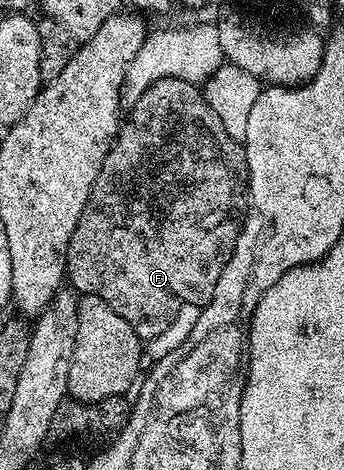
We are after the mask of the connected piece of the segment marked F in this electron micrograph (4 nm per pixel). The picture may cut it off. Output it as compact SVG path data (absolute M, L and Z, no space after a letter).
M165 78L149 86L149 90L145 90L145 94L141 94L141 98L136 103L138 107L135 116L123 132L118 149L112 152L110 160L107 160L104 176L100 176L95 195L85 202L85 210L81 210L81 218L73 230L73 238L69 238L66 279L76 293L101 298L113 310L117 310L117 314L121 314L121 318L125 318L125 322L129 322L129 326L135 328L140 341L146 342L157 338L161 330L169 327L169 322L173 322L182 304L202 306L213 298L217 278L221 278L221 270L235 248L241 227L239 219L247 206L247 155L240 141L229 138L229 134L225 134L225 126L221 126L221 118L217 118L217 114L205 102L200 85L190 84L177 78Z

